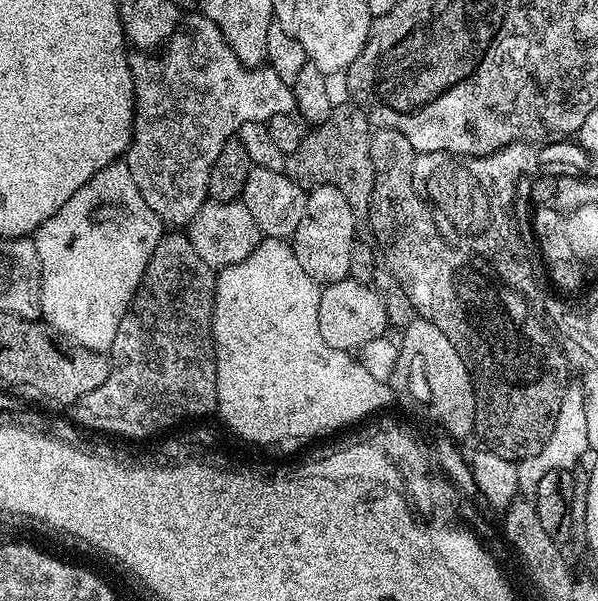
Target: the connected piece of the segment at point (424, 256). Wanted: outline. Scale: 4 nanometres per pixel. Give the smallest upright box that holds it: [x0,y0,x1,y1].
[369,127,571,461]

